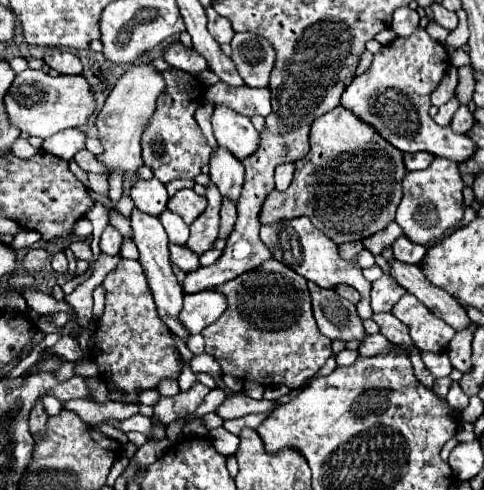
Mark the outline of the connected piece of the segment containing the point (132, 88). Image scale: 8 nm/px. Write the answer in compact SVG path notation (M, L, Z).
M151 59L133 65L127 69L115 83L113 91L109 93L105 107L97 115L97 129L99 129L99 141L105 147L105 153L99 155L97 159L107 163L109 171L113 169L123 169L125 177L135 175L137 169L143 165L141 159L141 135L145 131L145 125L155 111L157 97L165 91L165 81L161 71L157 71L151 65Z

